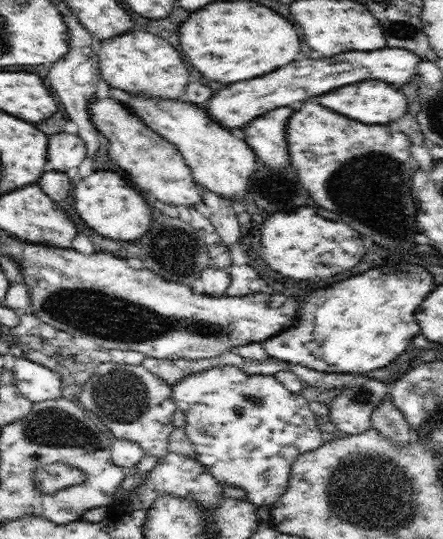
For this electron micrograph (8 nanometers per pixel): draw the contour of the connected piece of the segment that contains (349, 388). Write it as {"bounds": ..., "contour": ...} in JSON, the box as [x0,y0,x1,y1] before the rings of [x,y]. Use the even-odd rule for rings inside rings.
{"bounds":[329,375,391,435],"contour":[[[356,375],[351,383],[344,385],[341,393],[331,401],[329,405],[329,419],[330,422],[337,426],[337,429],[344,431],[347,435],[355,435],[367,431],[372,426],[370,416],[375,409],[381,407],[381,403],[385,398],[391,397],[387,393],[387,383],[381,382],[375,378],[368,378],[367,376]]]}

